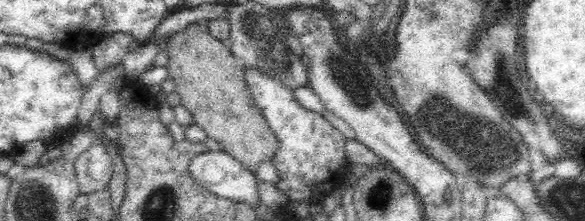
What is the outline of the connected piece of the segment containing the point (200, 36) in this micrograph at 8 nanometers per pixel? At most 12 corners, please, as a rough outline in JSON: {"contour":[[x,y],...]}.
{"contour":[[203,22],[166,39],[169,79],[207,137],[256,175],[278,140],[245,65]]}

